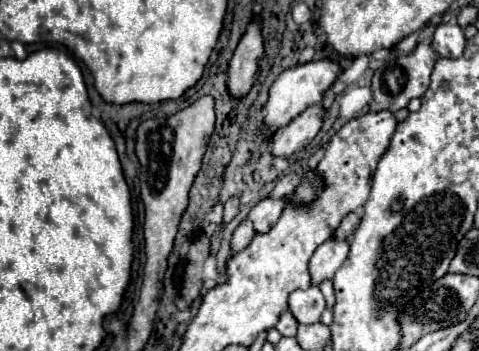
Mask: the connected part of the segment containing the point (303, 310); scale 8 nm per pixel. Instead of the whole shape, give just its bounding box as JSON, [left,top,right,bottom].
[290,286,326,324]

